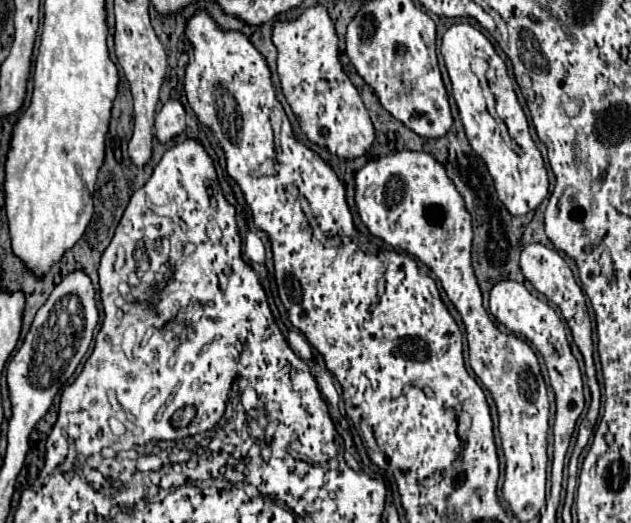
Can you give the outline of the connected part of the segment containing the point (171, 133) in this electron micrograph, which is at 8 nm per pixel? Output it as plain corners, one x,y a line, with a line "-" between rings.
170,99
162,105
162,109
156,113
156,137
158,141
166,143
172,137
180,135
186,129
186,111
184,105
178,99

